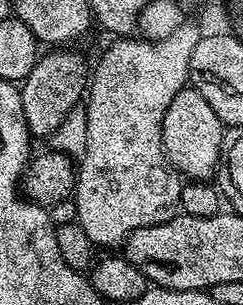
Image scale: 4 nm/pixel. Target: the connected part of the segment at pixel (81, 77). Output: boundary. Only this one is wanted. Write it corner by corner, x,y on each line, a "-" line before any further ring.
54,49
51,55
43,54
37,65
20,84
24,117
35,140
49,140
70,111
83,102
88,88
86,59
78,49

